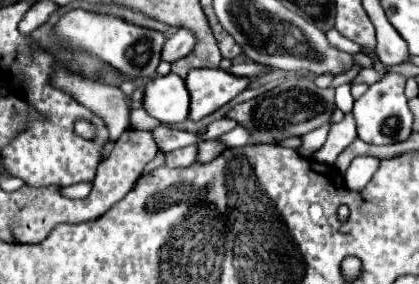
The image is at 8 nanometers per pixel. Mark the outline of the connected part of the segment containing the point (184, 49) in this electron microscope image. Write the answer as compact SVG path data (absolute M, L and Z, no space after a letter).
M179 28L171 38L167 38L161 58L165 62L175 62L179 58L185 58L191 52L193 44L197 44L197 38L193 36L193 32L189 32L189 28Z

